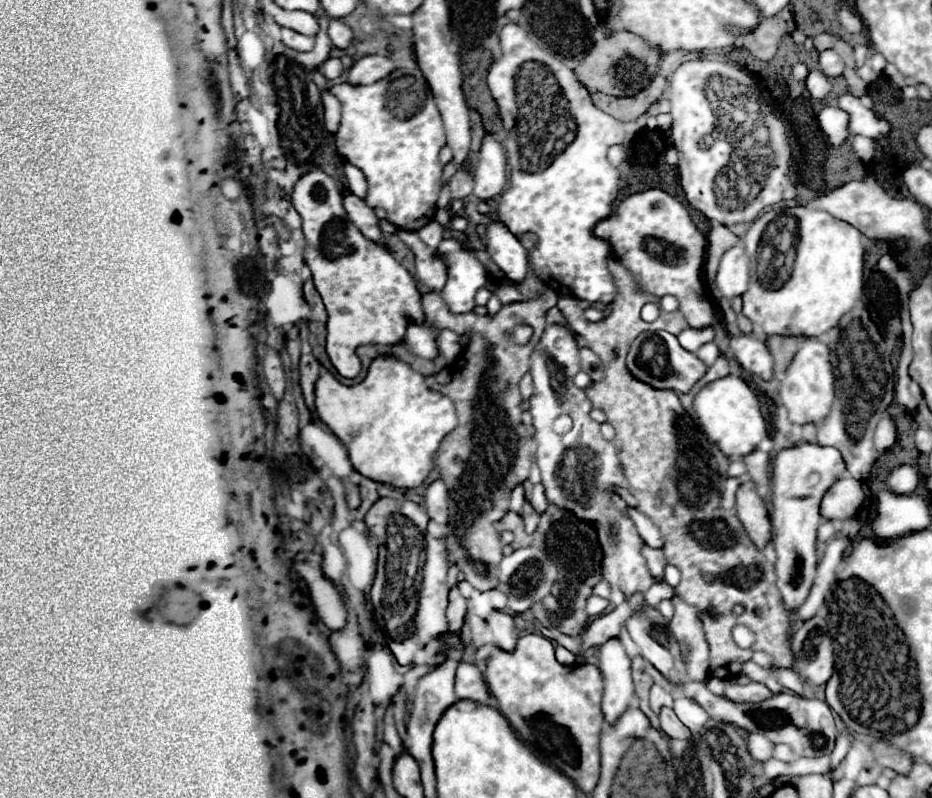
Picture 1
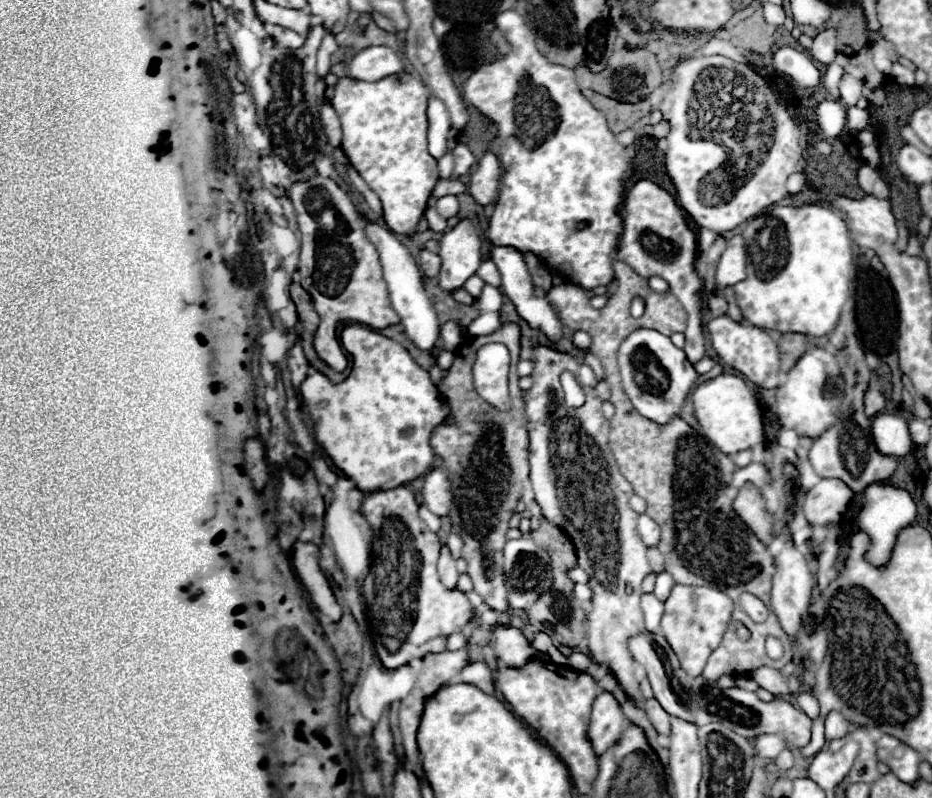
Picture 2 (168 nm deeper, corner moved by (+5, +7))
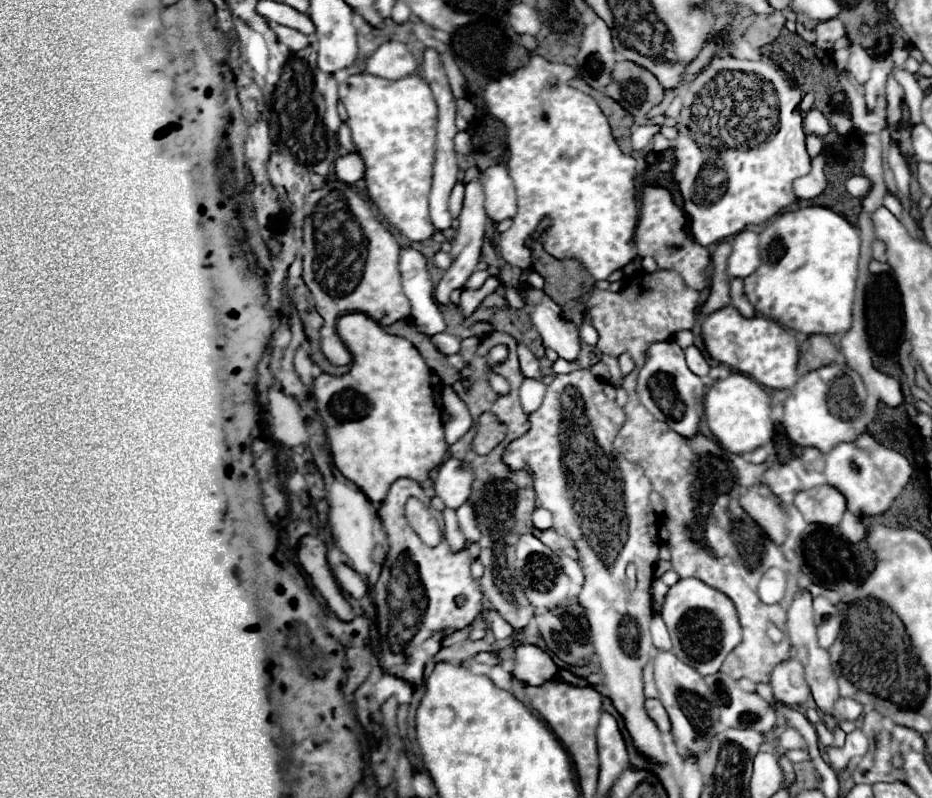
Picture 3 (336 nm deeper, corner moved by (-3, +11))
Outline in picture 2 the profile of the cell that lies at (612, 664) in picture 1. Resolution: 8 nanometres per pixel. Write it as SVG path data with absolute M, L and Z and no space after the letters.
M603 692L591 712L591 724L589 724L589 740L597 756L601 756L607 748L617 744L617 740L623 734L625 726L625 716L613 698L613 694Z

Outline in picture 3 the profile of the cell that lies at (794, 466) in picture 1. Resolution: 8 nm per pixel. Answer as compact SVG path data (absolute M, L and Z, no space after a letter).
M799 586L795 596L793 596L793 602L787 610L787 634L791 638L791 644L793 644L793 650L795 650L795 656L797 660L803 664L805 668L805 678L811 686L811 692L813 692L813 698L817 702L817 706L823 710L823 712L833 712L833 704L835 700L839 698L839 688L837 688L837 678L831 670L831 660L829 660L829 654L827 650L819 648L817 644L817 634L815 634L815 624L813 624L813 596L807 588Z

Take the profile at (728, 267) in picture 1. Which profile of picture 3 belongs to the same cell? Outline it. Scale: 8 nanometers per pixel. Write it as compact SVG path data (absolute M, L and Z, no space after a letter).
M743 230L735 236L733 252L729 256L727 272L731 278L747 278L759 266L759 238L751 230Z

